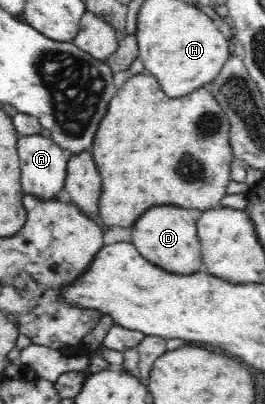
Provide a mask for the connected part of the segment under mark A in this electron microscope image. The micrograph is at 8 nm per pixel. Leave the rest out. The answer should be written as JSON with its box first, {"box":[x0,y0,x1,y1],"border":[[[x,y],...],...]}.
{"box":[16,134,69,200],"border":[[[39,134],[30,136],[17,136],[16,147],[18,148],[21,185],[23,194],[31,194],[42,200],[54,200],[65,188],[66,168],[69,162],[64,158],[63,149],[51,138]]]}

